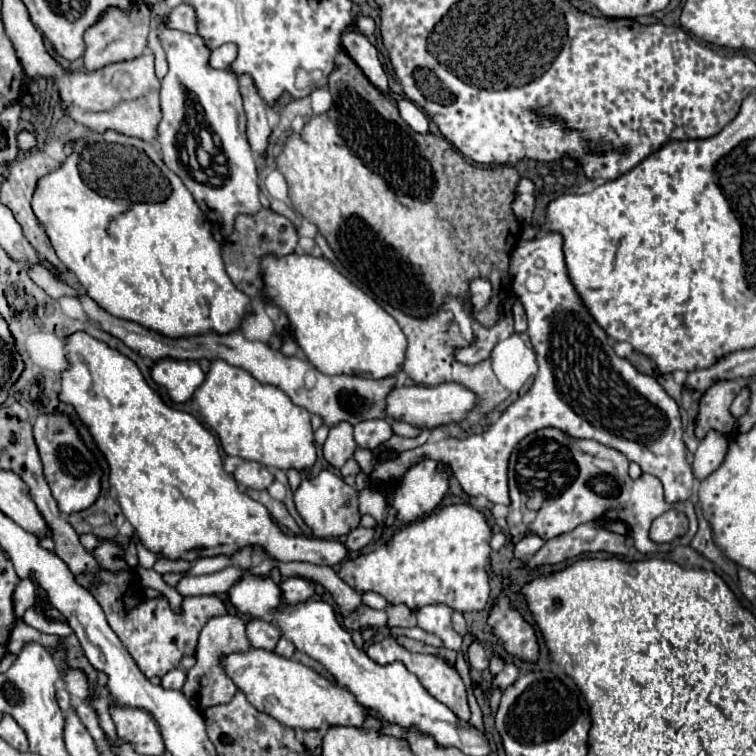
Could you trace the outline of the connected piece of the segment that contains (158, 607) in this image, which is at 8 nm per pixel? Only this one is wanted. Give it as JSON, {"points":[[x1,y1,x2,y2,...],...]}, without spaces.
{"points":[[108,570,100,572,102,584,96,586,92,576,88,574,80,574,76,576,76,580,88,588,94,598,98,600,98,604,102,606,104,614,108,614,108,624,110,628,116,632,116,636,122,640,124,648,128,650,128,654,134,658,134,662,138,664,138,668,148,676,158,676,162,678,166,672,170,672,184,654,194,654,196,642,198,642,198,634,202,630,202,626,212,618,212,616,220,616,226,614,226,604,222,598,218,596,192,596,192,598,184,598,182,614,174,614,168,606,168,600,162,598,154,598,148,600,142,596,140,586,134,580,134,572,132,570,124,570,118,574,112,574]]}

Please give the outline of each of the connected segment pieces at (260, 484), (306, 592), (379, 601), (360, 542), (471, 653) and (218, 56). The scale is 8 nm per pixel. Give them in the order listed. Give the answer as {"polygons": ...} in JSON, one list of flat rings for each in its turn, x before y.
{"polygons":[[[244,462,242,466,236,468,234,478,236,478,236,482,240,482,248,488,254,488,254,490,266,490,274,482,272,470,258,462]],[[286,578,280,584,282,588,282,596,286,604,296,604,296,602,304,602,314,594,314,582,306,580,306,578]],[[364,592,362,594,362,602,366,604,366,606,370,606,370,608,376,608,376,610,384,610,386,608,386,600,380,596,380,594,376,594,376,592]],[[358,526,356,530,352,530,348,536,346,536,346,540,344,540,344,544,348,546,348,550,350,552,358,552,358,550,362,550,366,544,370,544,370,540,374,538,374,528,362,528,362,526]],[[474,642,474,644,470,646,470,650,468,650,468,662,470,662,470,666,472,666,474,670,480,670,480,672,488,670,488,656,486,656,484,648,482,648,478,642]],[[228,42,224,46,218,46,212,56,210,56,210,66,212,68,226,68,236,60,236,44]]]}

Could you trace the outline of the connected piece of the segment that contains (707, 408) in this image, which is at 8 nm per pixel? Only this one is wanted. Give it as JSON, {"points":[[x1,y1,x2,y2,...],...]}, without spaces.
{"points":[[726,380,712,386,702,398,700,398,700,414,696,420,696,436,704,438,704,434,712,430,732,430,734,418,730,414,732,398,742,388,739,380]]}

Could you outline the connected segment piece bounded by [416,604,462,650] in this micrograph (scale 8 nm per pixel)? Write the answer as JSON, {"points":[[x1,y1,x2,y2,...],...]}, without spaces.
{"points":[[444,604,422,606,420,610,416,610,416,618,418,618,418,626,442,638,448,650,460,650,462,638,452,630,452,622,450,622,452,608,450,606,444,606]]}

